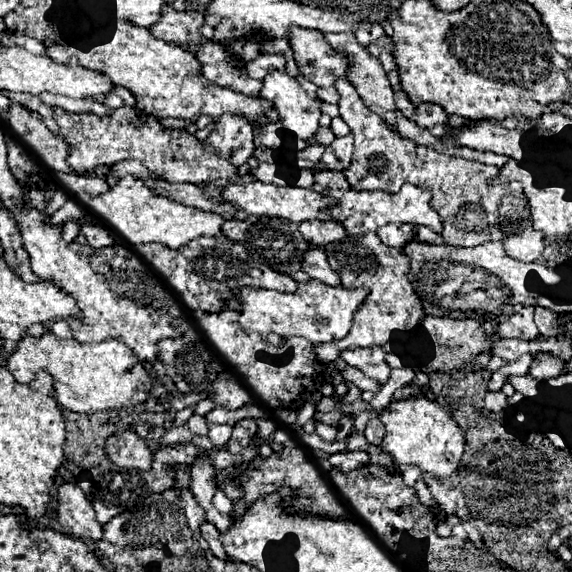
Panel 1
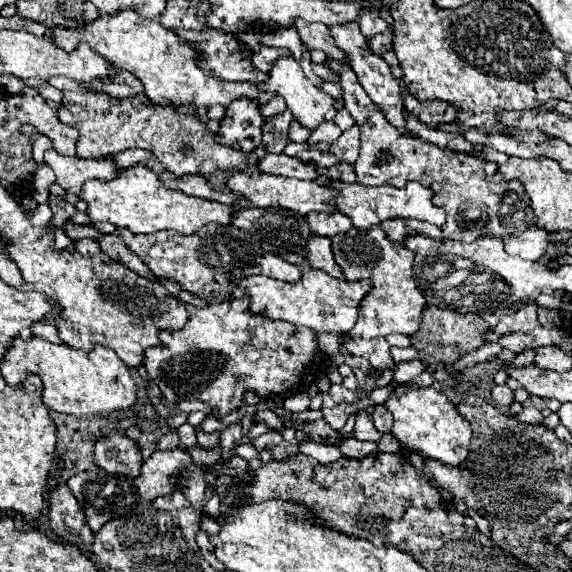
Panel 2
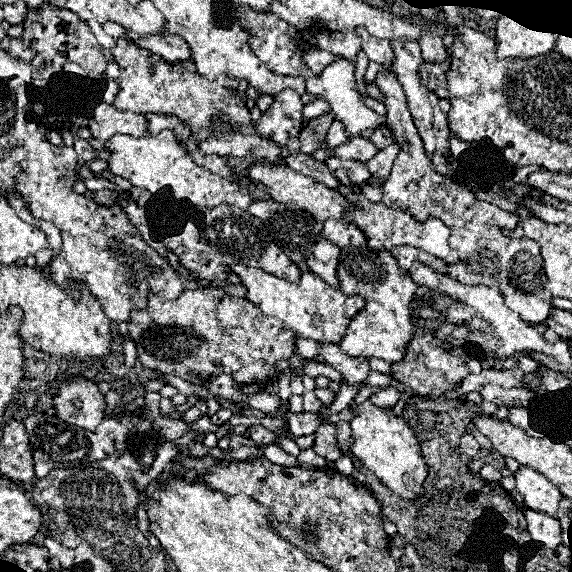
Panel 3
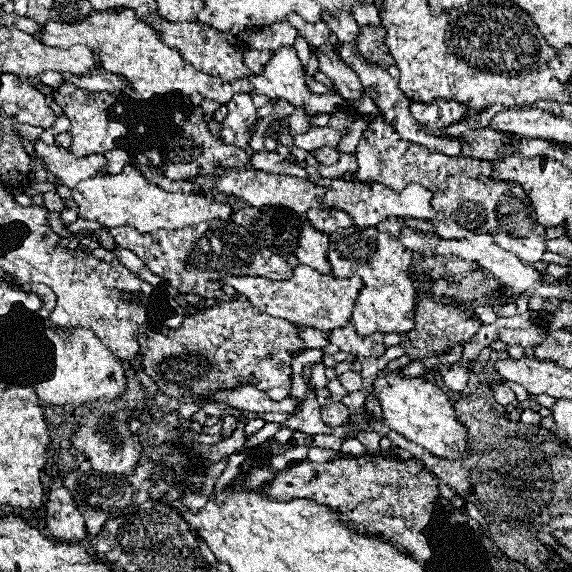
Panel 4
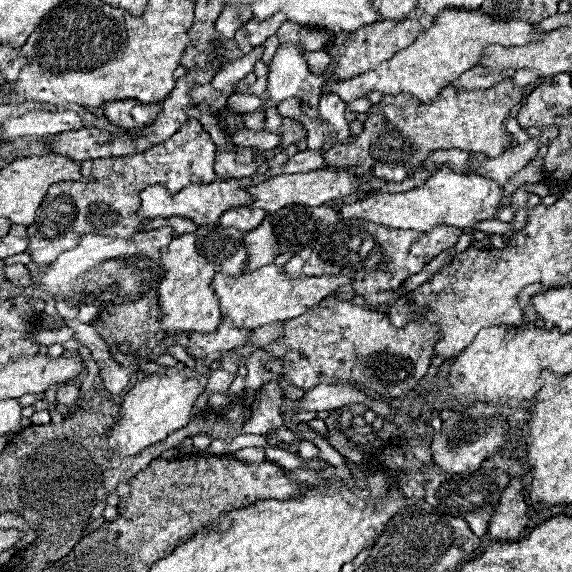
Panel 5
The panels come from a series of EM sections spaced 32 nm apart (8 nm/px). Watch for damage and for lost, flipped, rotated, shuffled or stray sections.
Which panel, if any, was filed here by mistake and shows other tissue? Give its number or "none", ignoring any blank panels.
none

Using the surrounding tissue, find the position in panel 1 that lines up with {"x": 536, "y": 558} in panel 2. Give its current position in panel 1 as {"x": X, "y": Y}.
{"x": 528, "y": 565}

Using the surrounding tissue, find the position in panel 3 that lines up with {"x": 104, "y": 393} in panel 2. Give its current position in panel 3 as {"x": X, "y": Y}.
{"x": 83, "y": 344}

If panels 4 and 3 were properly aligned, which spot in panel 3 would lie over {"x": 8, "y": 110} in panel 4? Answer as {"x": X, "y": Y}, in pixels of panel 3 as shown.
{"x": 60, "y": 46}

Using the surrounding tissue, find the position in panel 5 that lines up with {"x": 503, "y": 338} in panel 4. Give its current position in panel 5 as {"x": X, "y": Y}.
{"x": 68, "y": 338}

